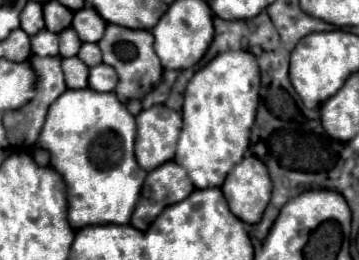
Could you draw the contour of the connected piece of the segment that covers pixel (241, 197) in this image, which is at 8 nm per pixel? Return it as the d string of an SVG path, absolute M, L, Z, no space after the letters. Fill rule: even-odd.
M255 155L243 157L227 175L221 191L227 195L227 203L235 217L249 225L259 223L271 199L271 177L267 165Z

